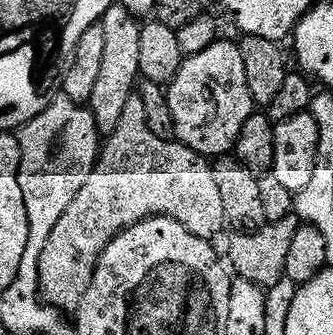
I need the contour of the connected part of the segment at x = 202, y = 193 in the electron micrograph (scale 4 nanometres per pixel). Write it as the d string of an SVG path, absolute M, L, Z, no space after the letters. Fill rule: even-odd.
M136 95L129 99L129 103L125 103L117 131L110 133L102 142L95 170L89 179L85 179L85 187L77 191L77 199L69 203L69 211L61 215L57 227L53 227L53 232L49 234L45 251L41 251L39 287L44 298L63 310L64 314L74 314L85 299L85 291L89 291L95 268L105 249L117 235L150 217L168 217L193 231L193 235L208 239L215 239L223 225L228 224L225 202L221 199L221 187L217 187L212 162L192 151L188 145L182 145L178 139L166 141L153 135L145 115L145 103L142 96Z

